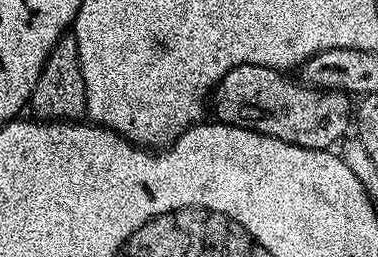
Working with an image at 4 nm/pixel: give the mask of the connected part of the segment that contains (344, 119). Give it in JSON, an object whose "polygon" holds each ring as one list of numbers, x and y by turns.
{"polygon":[[241,65,232,67,224,79,220,79,212,90,212,117,215,122,241,129,251,129,269,137,292,143,296,147,330,149,347,136,346,128,352,125,352,101,345,93,336,89,312,89,301,80,285,77,285,72,263,65]]}

